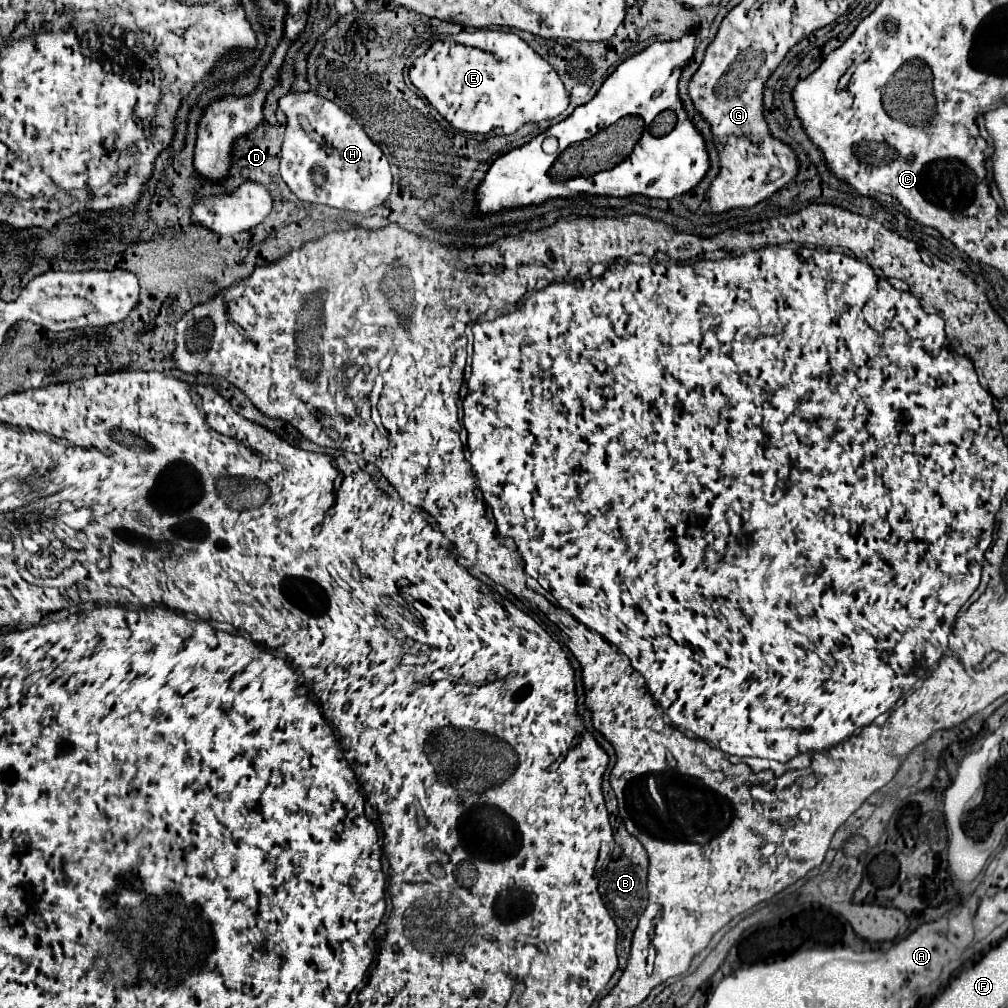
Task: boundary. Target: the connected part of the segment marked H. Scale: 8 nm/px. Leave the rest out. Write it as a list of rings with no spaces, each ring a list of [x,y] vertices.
[[[288,92],[278,104],[288,116],[280,174],[296,198],[352,212],[368,212],[388,198],[394,180],[388,156],[350,114],[312,92]]]

